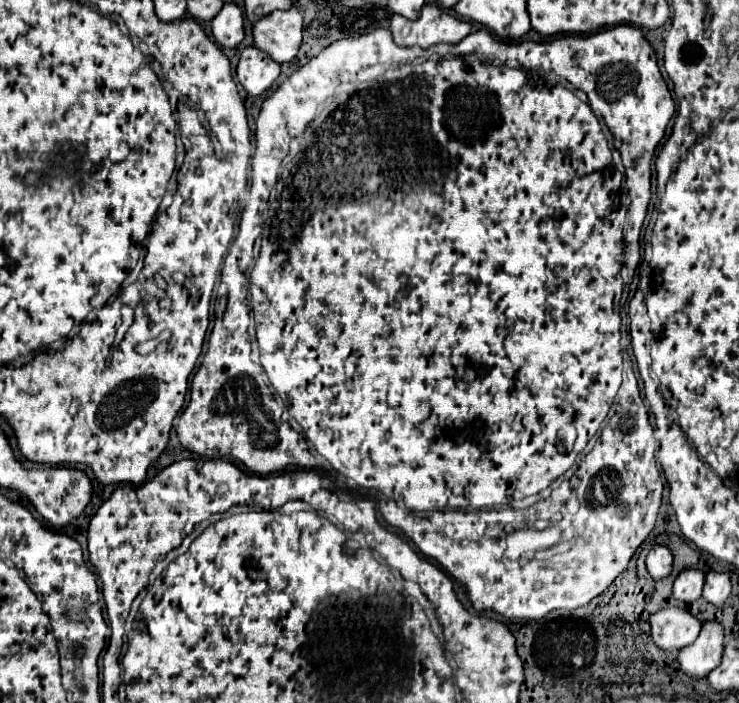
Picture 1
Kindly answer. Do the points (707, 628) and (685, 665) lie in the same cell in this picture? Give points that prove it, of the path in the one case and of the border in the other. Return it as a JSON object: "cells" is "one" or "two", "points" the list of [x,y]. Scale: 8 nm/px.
{"cells":"one","points":[[698,647]]}

